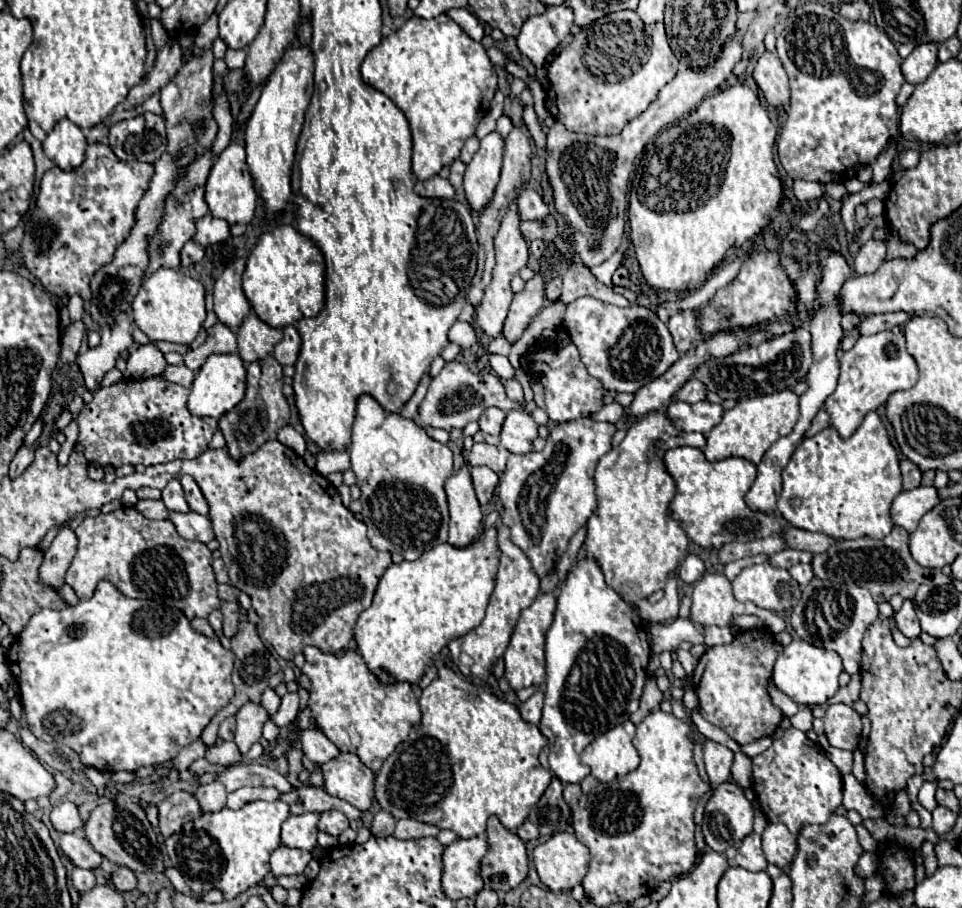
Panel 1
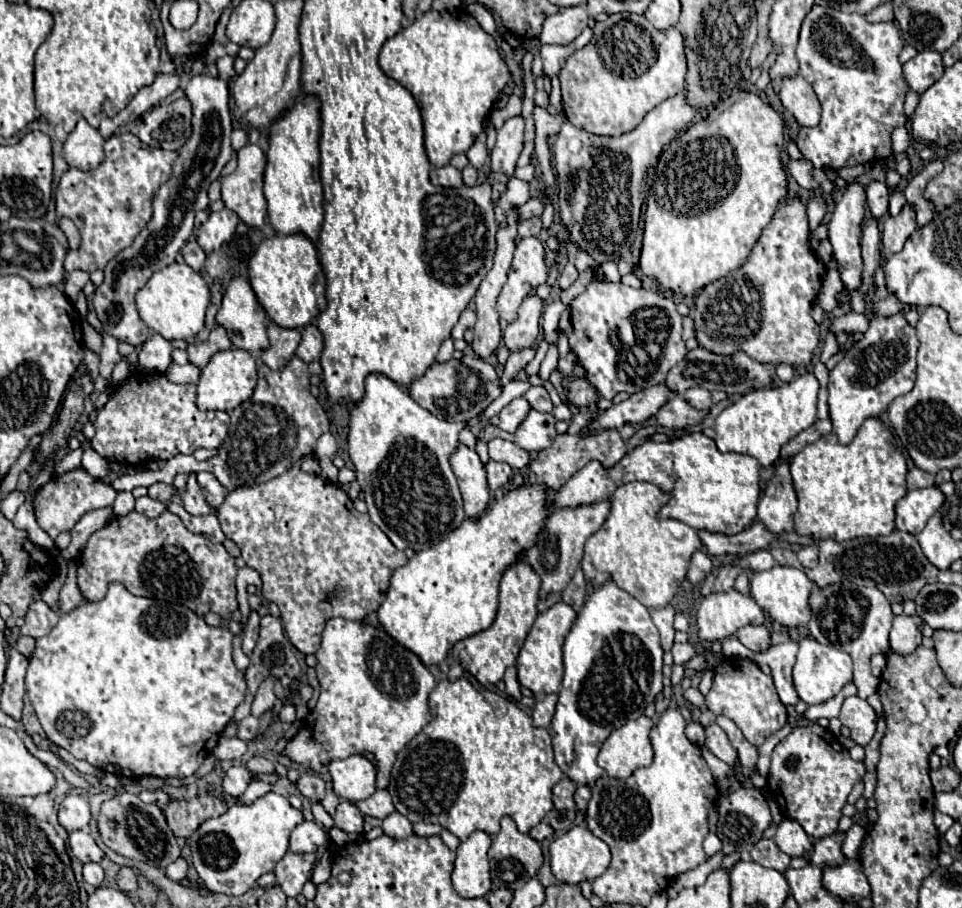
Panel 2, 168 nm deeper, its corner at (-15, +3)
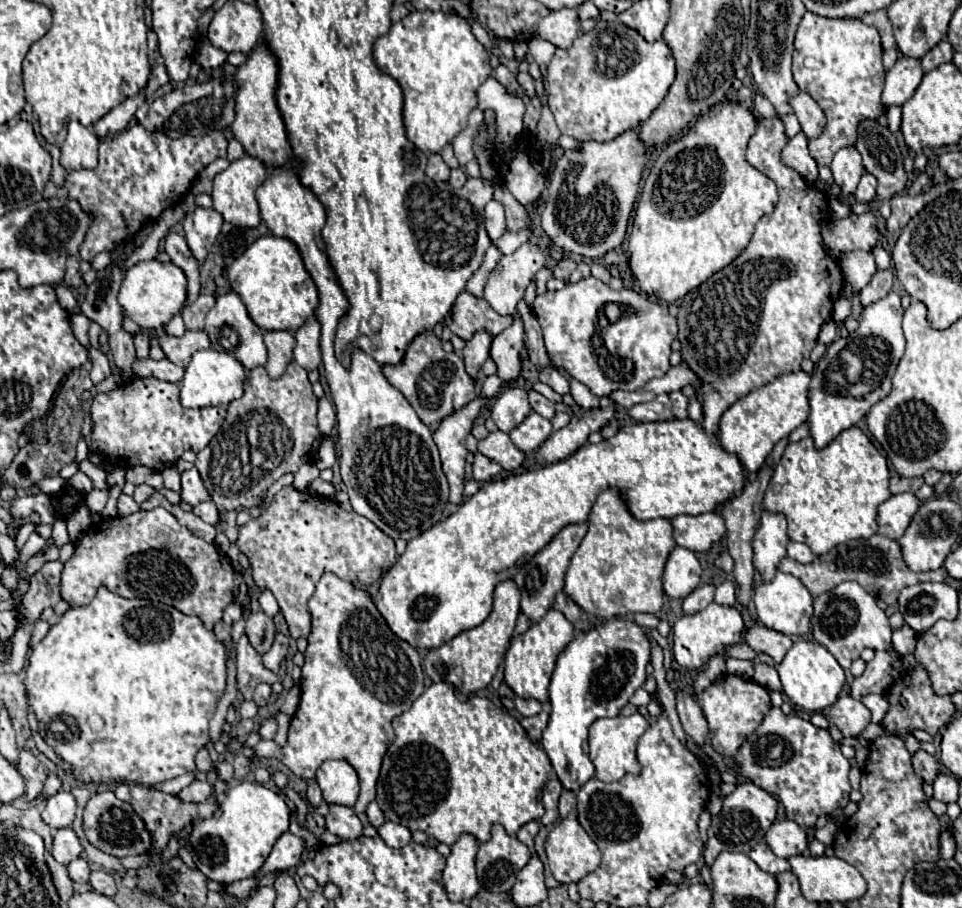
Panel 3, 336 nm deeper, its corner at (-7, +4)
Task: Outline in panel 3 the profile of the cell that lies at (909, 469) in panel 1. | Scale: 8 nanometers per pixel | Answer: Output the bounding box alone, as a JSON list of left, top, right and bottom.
[889,474,923,494]

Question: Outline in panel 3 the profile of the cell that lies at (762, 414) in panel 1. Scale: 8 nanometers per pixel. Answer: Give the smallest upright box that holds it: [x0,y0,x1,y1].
[719,370,811,472]

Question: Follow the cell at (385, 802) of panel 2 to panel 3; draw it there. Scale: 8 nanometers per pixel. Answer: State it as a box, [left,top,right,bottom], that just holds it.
[367,802,385,828]

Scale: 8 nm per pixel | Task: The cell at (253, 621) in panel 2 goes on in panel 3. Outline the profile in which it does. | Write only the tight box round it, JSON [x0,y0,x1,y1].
[237,636,278,700]

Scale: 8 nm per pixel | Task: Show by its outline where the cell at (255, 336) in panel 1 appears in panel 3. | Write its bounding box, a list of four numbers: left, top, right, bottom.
[263,332,295,378]

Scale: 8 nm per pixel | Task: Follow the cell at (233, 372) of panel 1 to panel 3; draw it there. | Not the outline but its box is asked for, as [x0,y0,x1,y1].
[181,348,245,408]

